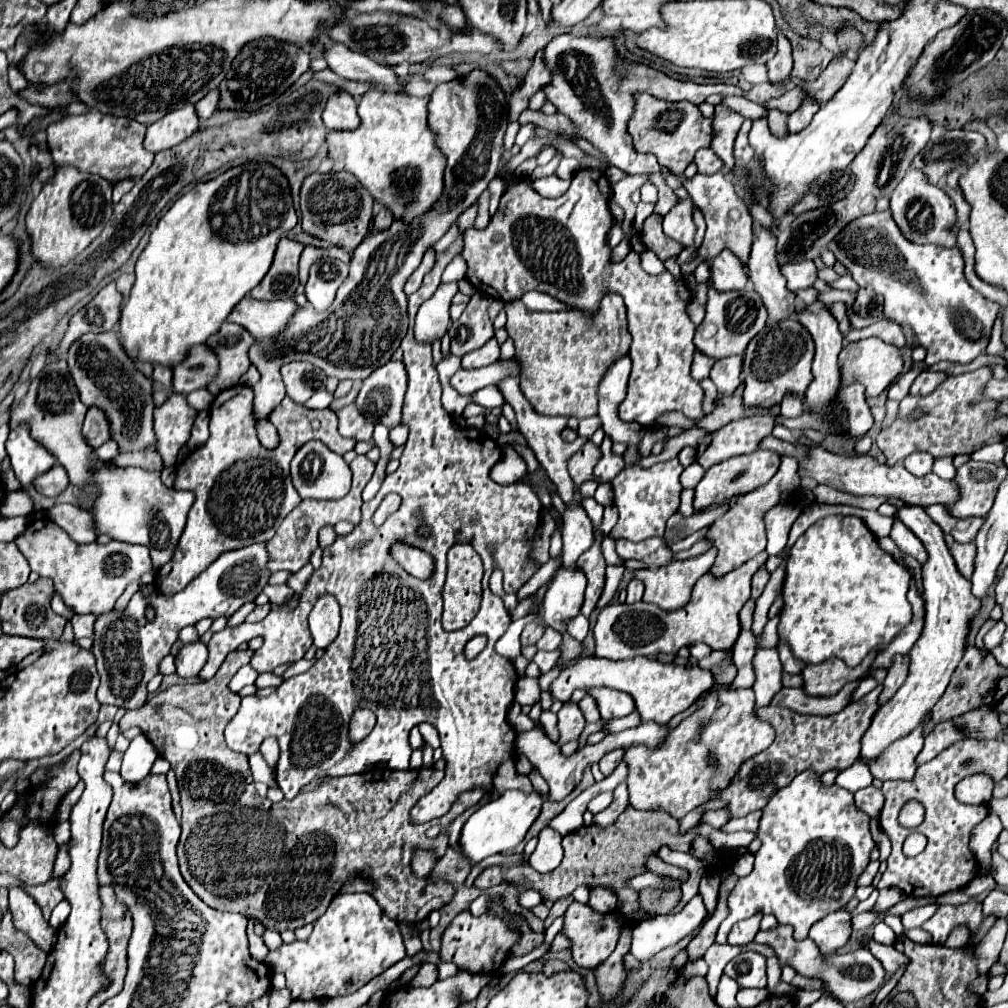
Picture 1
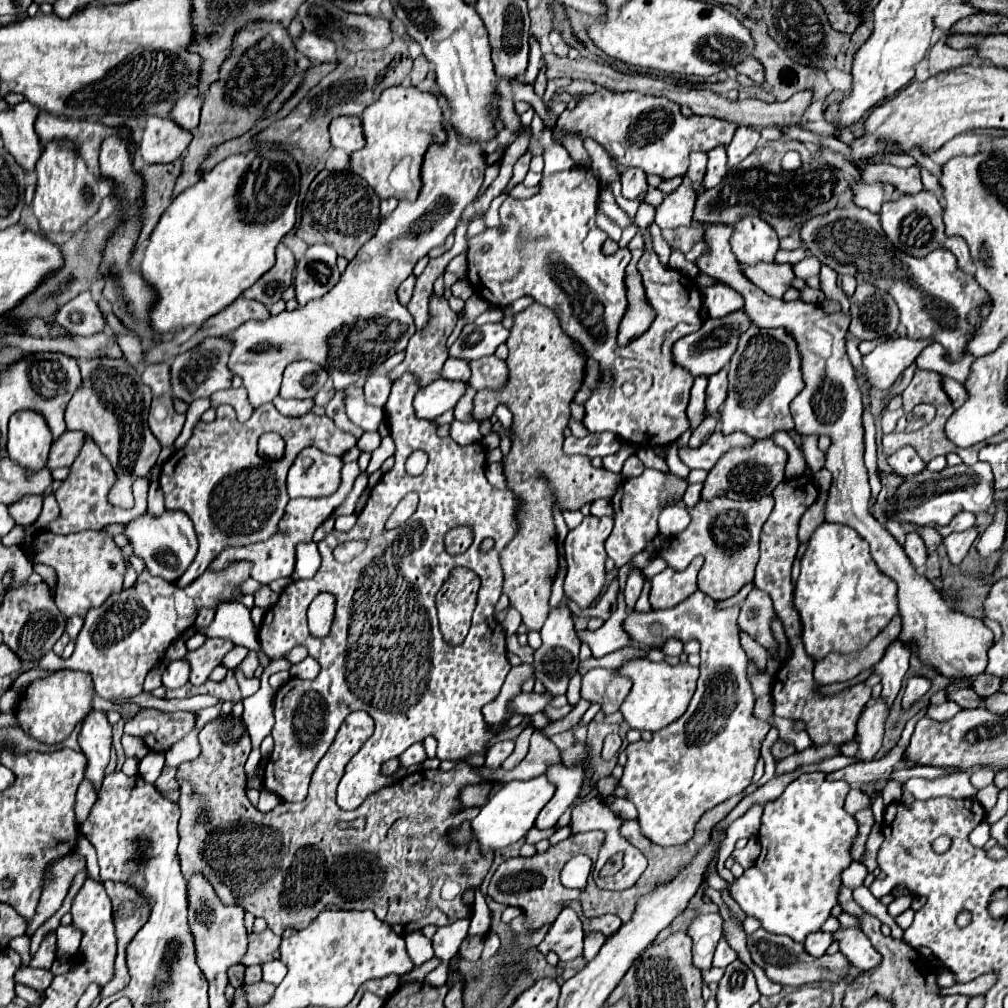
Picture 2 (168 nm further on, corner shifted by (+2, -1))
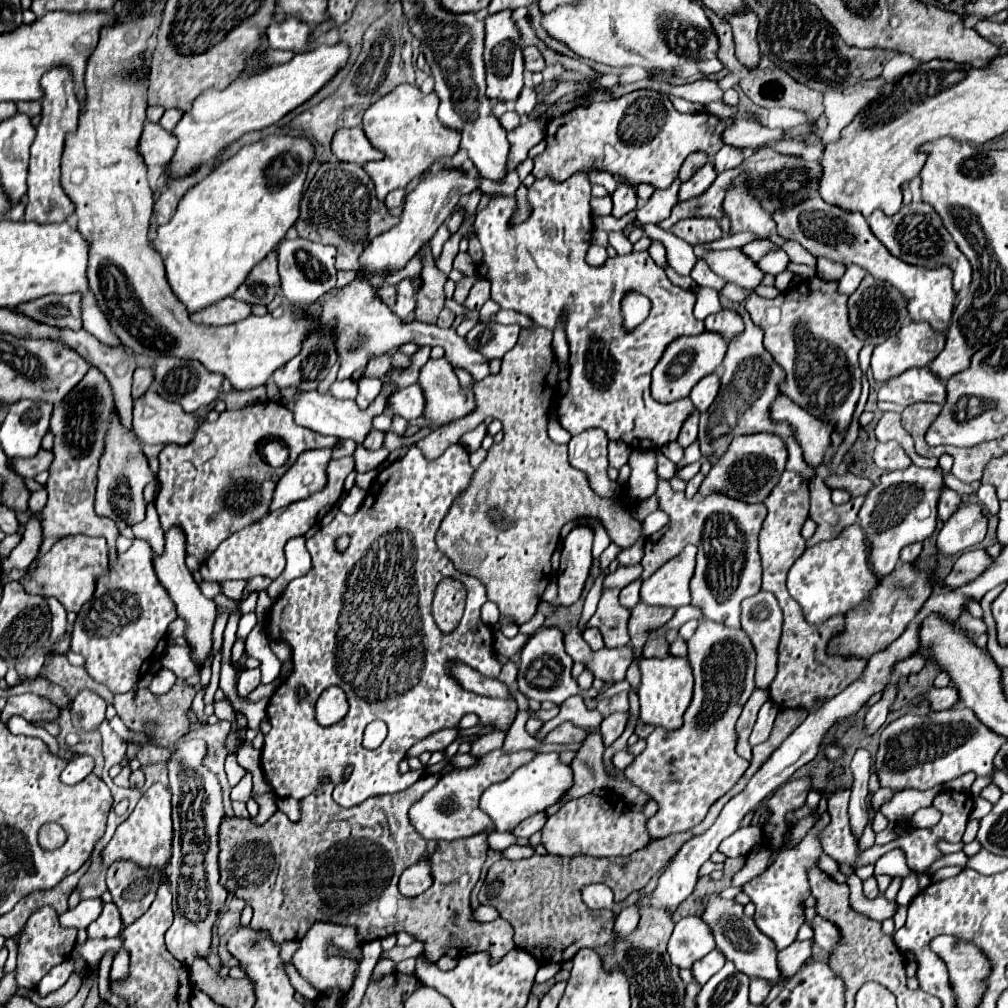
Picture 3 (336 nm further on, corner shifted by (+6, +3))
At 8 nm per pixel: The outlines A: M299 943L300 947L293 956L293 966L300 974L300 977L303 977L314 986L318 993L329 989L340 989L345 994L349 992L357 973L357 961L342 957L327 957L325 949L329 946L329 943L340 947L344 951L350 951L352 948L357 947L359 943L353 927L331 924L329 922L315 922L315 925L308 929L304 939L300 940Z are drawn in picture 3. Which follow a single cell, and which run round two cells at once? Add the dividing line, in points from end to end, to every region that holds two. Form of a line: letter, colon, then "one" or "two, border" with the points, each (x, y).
A: one

